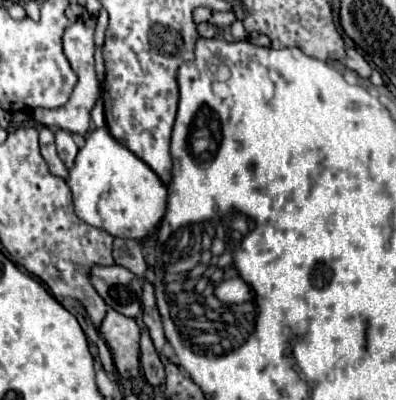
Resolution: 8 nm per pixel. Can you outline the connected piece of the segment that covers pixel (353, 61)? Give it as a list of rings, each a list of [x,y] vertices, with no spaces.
[[[349,47],[347,49],[347,59],[345,59],[345,67],[347,69],[353,69],[359,77],[363,77],[363,79],[367,79],[369,75],[371,75],[371,65],[365,61],[365,57],[361,55],[361,53],[357,53],[353,47]]]

